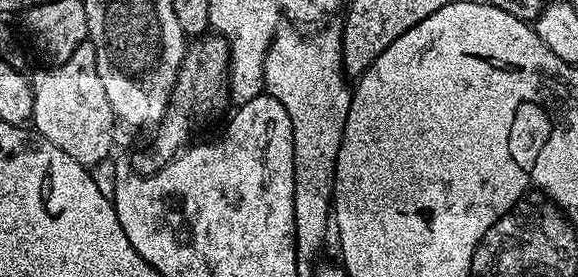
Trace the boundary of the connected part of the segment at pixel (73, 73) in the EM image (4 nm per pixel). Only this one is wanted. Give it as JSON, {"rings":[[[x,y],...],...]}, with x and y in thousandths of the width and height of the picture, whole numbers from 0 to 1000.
{"rings":[[[149,141],[125,188],[123,206],[106,231],[93,231],[57,307],[57,419],[54,451],[74,502],[95,516],[102,545],[116,545],[123,574],[140,596],[159,603],[175,581],[190,578],[196,538],[196,451],[199,426],[192,372],[185,361],[185,329],[178,329],[178,296],[171,285],[171,242],[164,213],[164,170]]]}

